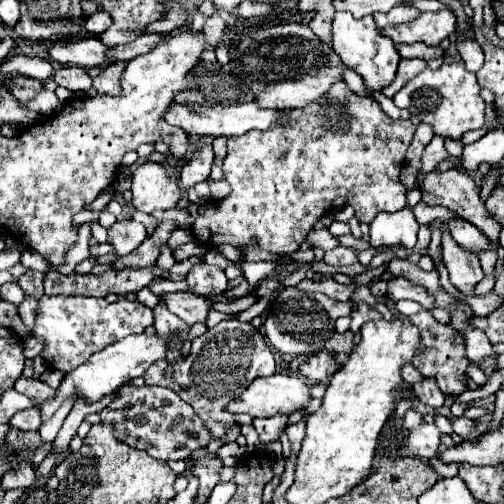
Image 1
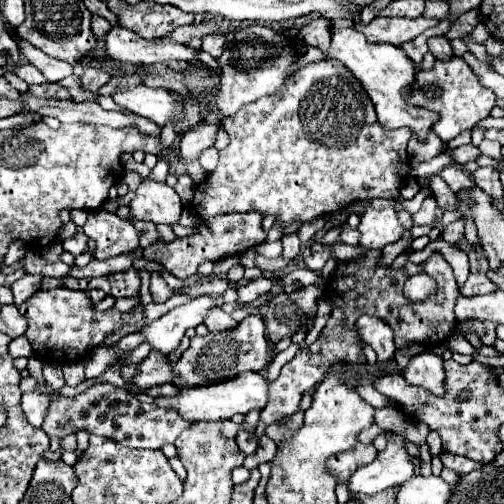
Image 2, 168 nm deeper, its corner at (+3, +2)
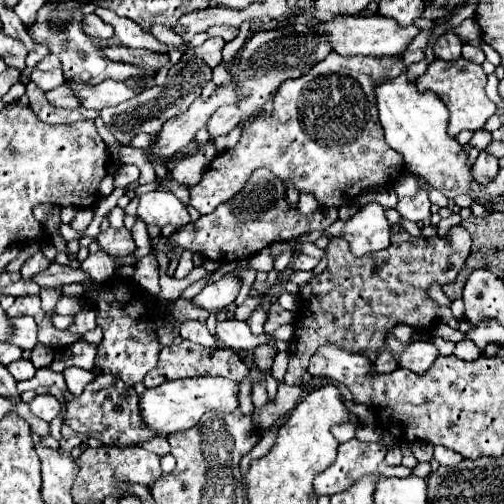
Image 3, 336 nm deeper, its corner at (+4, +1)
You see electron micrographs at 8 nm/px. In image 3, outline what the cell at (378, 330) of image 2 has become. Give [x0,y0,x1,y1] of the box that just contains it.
[371,350,399,377]

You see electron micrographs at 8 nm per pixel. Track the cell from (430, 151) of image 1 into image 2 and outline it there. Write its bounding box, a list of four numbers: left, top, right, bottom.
[450,144,480,164]

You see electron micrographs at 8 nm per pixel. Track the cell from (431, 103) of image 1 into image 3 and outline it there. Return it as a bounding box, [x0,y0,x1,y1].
[417,57,497,137]

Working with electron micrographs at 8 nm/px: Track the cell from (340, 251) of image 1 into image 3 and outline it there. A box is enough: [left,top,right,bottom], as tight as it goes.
[293,255,319,271]

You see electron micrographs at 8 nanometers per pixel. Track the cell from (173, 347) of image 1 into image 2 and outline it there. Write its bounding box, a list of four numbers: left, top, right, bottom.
[150,272,176,304]

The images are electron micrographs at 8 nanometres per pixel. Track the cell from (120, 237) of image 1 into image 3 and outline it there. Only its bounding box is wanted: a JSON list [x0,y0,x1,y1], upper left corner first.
[97,227,135,257]

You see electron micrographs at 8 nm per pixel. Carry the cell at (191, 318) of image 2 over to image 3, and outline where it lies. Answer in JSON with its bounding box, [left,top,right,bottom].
[191,277,241,313]

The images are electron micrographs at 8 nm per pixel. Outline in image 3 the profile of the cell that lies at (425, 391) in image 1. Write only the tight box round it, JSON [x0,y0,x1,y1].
[399,341,439,375]

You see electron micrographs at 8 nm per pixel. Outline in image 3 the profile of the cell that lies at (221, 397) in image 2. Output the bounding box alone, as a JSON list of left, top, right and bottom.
[139,377,241,435]

